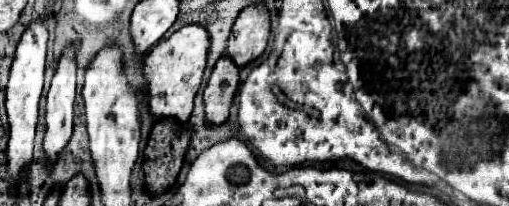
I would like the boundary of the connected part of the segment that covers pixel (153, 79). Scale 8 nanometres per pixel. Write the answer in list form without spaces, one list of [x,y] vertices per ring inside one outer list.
[[[187,24],[177,30],[171,38],[159,40],[149,56],[145,58],[145,78],[149,86],[149,108],[157,118],[177,118],[187,122],[193,110],[193,98],[201,86],[207,54],[209,54],[209,32],[203,24]]]

